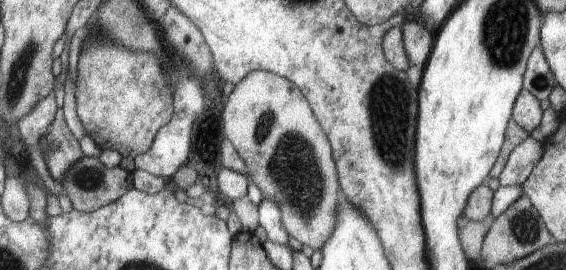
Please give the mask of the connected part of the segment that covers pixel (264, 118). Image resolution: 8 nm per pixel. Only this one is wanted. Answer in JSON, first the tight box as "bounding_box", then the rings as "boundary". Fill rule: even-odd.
{"bounding_box":[222,70,338,250],"boundary":[[[251,70],[243,79],[240,79],[235,85],[230,94],[226,97],[224,104],[224,110],[222,110],[222,126],[223,134],[236,149],[236,152],[241,156],[241,159],[245,162],[247,168],[248,178],[259,188],[261,196],[268,200],[273,200],[281,212],[281,223],[284,225],[286,232],[289,236],[292,236],[301,244],[306,244],[312,250],[320,250],[323,246],[323,242],[330,236],[332,229],[335,227],[335,208],[338,207],[338,183],[336,182],[336,171],[334,168],[334,156],[330,156],[330,146],[328,146],[328,139],[324,136],[324,132],[320,130],[310,106],[308,106],[308,100],[304,100],[303,93],[300,89],[292,84],[292,81],[286,80],[286,78],[278,76],[276,73],[271,73],[265,70]]]}

